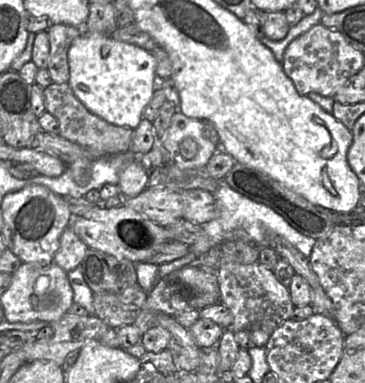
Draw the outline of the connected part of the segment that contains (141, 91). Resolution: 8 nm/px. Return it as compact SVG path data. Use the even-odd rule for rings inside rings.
M85 33L73 40L68 50L69 80L73 93L93 114L104 121L135 130L143 119L142 112L154 93L157 61L147 50L116 40L113 36Z

